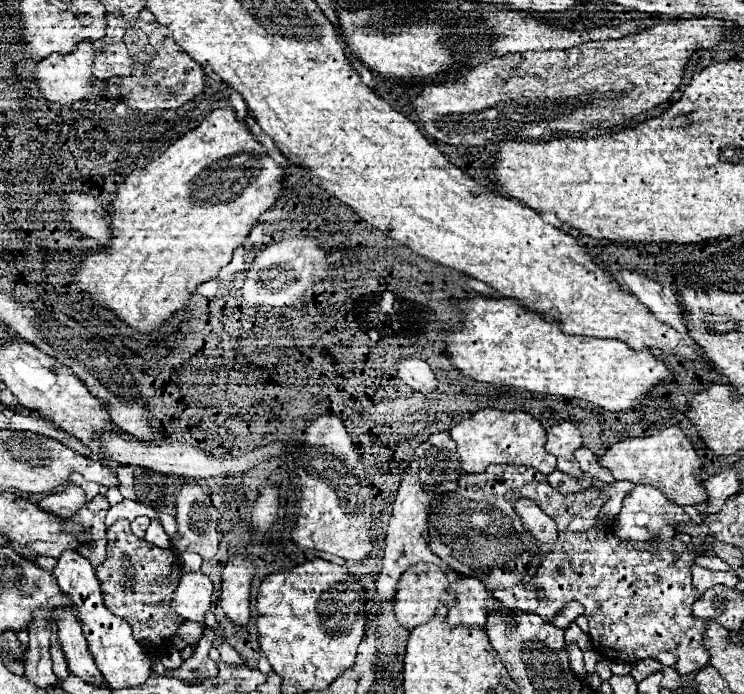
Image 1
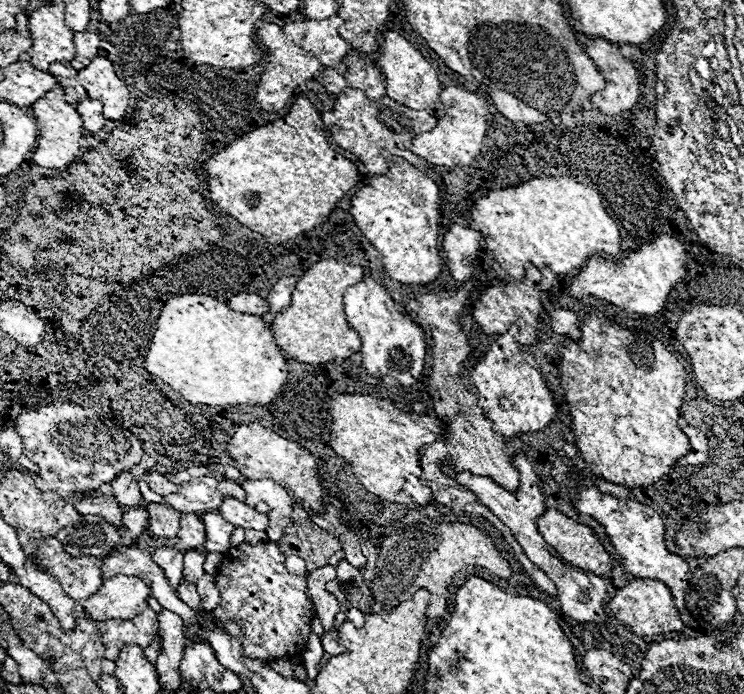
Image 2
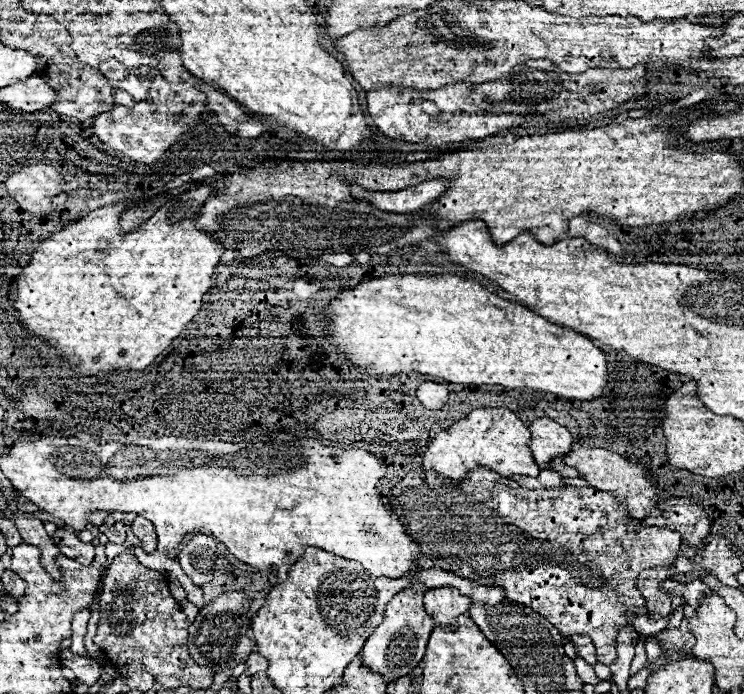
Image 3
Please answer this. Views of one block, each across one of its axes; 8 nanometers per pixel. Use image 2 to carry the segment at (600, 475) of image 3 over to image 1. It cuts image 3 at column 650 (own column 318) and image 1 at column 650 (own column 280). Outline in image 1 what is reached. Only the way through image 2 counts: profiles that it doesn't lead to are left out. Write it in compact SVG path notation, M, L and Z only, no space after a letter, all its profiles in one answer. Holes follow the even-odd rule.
M670 426L654 436L626 438L616 442L598 458L598 462L608 468L616 480L656 486L670 502L676 502L678 506L702 504L706 498L702 484L694 478L694 474L700 470L700 456L678 426Z

